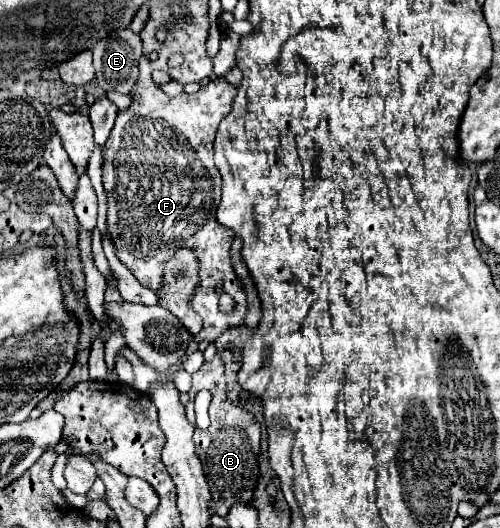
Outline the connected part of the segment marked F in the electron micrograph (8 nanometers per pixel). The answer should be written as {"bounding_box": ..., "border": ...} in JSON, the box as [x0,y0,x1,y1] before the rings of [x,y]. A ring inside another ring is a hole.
{"bounding_box":[102,58,246,336],"border":[[[140,58],[140,76],[136,86],[132,88],[134,102],[128,110],[118,112],[116,124],[112,128],[112,134],[104,146],[104,164],[102,164],[102,182],[108,196],[108,232],[116,246],[116,254],[122,264],[134,272],[134,276],[140,280],[142,286],[156,290],[162,282],[162,266],[168,262],[168,258],[180,248],[188,246],[194,250],[194,254],[200,260],[200,286],[194,294],[192,308],[202,316],[204,324],[198,336],[220,336],[230,326],[240,326],[246,314],[246,294],[236,280],[236,274],[232,270],[230,262],[230,244],[234,238],[234,232],[220,226],[216,222],[216,204],[220,202],[220,174],[214,164],[214,136],[218,130],[218,124],[222,118],[232,110],[232,102],[236,98],[236,86],[232,86],[226,80],[212,80],[206,82],[202,90],[196,94],[180,94],[178,98],[170,98],[164,94],[158,86],[152,82],[152,64],[146,58]],[[164,148],[176,148],[182,150],[170,152],[170,166],[164,166]],[[216,282],[222,282],[224,292],[232,296],[236,302],[232,312],[220,312],[218,306],[218,294],[214,292]]]}

